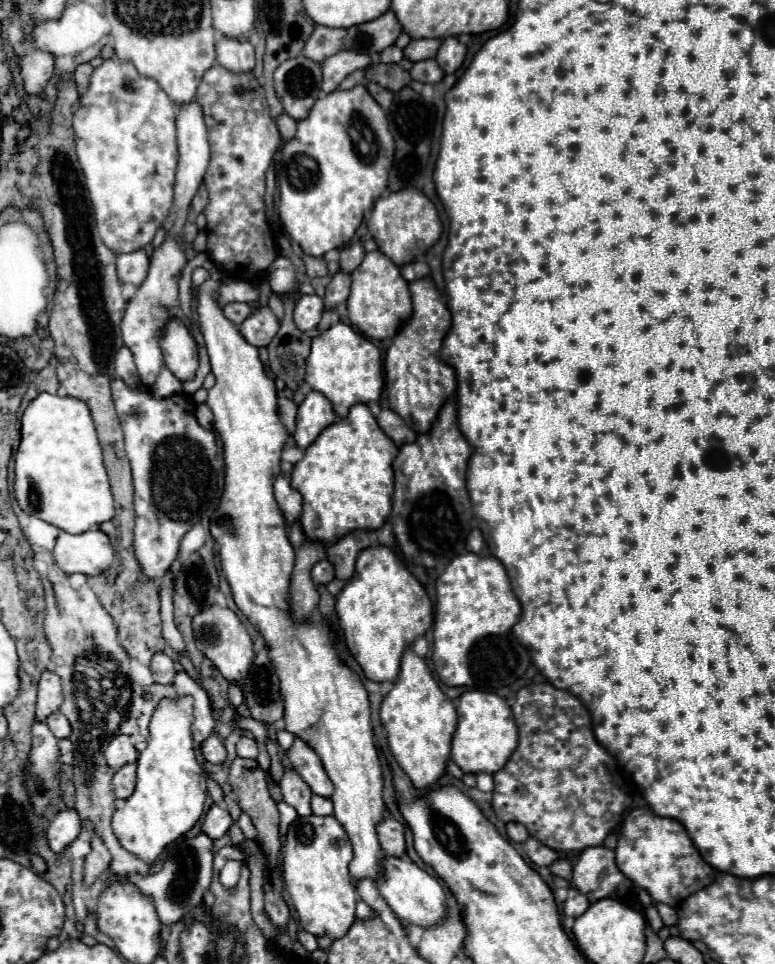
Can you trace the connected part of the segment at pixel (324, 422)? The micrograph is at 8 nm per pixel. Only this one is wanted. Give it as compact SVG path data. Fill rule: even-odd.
M310 390L298 406L294 432L296 444L300 448L308 448L316 440L316 434L320 434L320 430L324 430L324 426L330 426L332 422L336 422L336 414L328 398L324 398L324 394L316 390Z

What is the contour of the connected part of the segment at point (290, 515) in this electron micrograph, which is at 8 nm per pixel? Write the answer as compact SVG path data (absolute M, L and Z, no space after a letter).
M280 474L274 482L274 496L280 506L280 510L286 516L288 524L294 524L302 512L302 496L298 490L290 486L290 478L286 474Z

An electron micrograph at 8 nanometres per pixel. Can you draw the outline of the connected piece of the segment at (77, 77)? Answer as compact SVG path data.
M80 64L80 66L76 68L76 72L74 72L74 82L76 82L76 86L78 86L78 92L80 92L80 94L84 94L84 92L86 92L88 78L90 78L92 70L94 70L94 68L92 68L90 64Z

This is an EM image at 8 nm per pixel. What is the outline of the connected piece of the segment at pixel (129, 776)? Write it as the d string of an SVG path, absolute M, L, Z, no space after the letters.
M124 764L112 778L116 798L128 798L136 786L136 764Z

